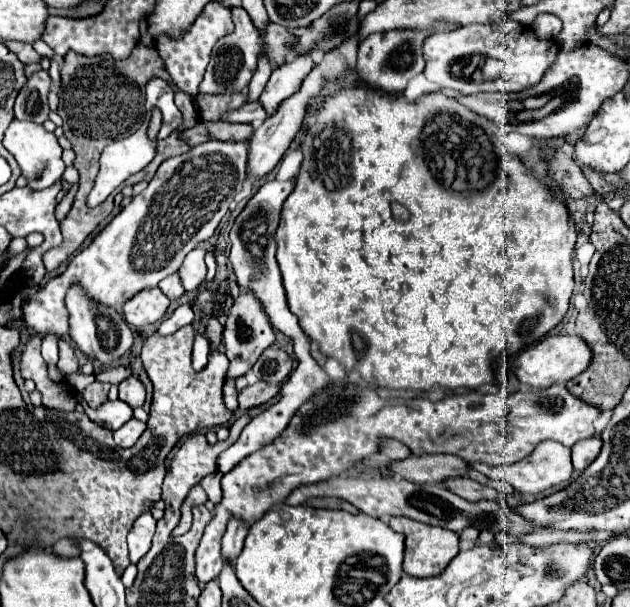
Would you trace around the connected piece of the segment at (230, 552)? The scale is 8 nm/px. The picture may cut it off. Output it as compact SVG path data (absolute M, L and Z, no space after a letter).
M230 518L228 528L226 528L226 534L222 538L222 556L224 558L230 558L230 560L236 560L238 558L238 554L242 552L244 538L248 534L248 528L250 526L244 520Z

